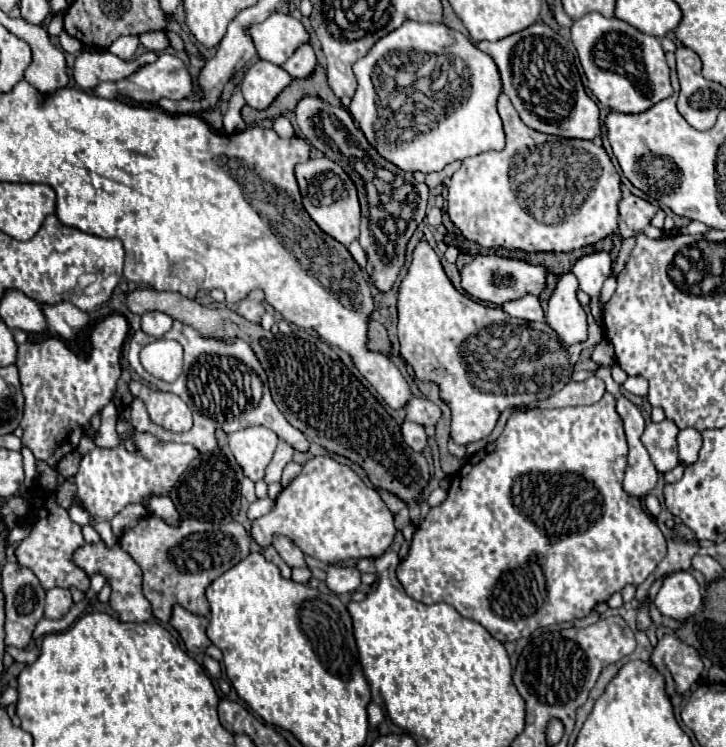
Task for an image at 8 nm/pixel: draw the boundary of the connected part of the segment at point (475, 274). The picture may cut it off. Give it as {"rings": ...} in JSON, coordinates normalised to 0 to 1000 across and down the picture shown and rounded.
{"rings":[[[657,341],[646,355],[635,360],[635,384],[649,398],[690,411],[693,406],[709,403],[723,395],[742,395],[753,384],[753,360],[748,355],[731,355],[718,347],[701,347],[687,341]]]}

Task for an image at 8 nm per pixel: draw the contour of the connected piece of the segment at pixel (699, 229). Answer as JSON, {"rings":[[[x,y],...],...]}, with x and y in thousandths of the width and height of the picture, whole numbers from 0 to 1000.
{"rings":[[[949,296],[949,299],[944,299],[941,304],[935,304],[933,312],[938,312],[938,315],[960,315],[960,312],[971,312],[971,309],[974,309],[974,304],[971,304],[968,299],[963,299],[963,296]]]}

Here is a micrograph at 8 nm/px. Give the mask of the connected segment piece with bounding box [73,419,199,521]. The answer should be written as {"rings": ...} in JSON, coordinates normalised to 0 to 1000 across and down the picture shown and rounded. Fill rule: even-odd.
{"rings":[[[164,561],[161,580],[167,593],[156,601],[131,598],[120,609],[114,609],[109,631],[101,639],[106,649],[106,663],[112,668],[112,679],[142,697],[153,697],[153,692],[158,692],[158,687],[164,687],[178,673],[200,676],[211,663],[233,663],[238,649],[260,625],[260,620],[274,609],[266,596],[230,593],[219,590],[219,585],[208,580],[191,580],[172,561]],[[175,588],[183,588],[189,604],[172,601]]]}

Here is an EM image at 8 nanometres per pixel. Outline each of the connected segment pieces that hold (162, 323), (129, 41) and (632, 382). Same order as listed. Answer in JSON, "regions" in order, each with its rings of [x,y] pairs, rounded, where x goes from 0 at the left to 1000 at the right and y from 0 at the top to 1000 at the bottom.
{"regions":[[[[208,416],[208,419],[200,419],[194,424],[194,440],[208,448],[208,451],[225,451],[238,435],[238,427],[230,422],[230,419],[222,419],[222,416]]],[[[178,47],[178,50],[164,50],[153,63],[150,68],[167,79],[180,79],[186,74],[191,63],[191,50],[189,47]]],[[[866,505],[858,513],[858,518],[861,518],[861,523],[866,523],[872,529],[880,529],[880,531],[891,529],[891,510],[886,505]]]]}

